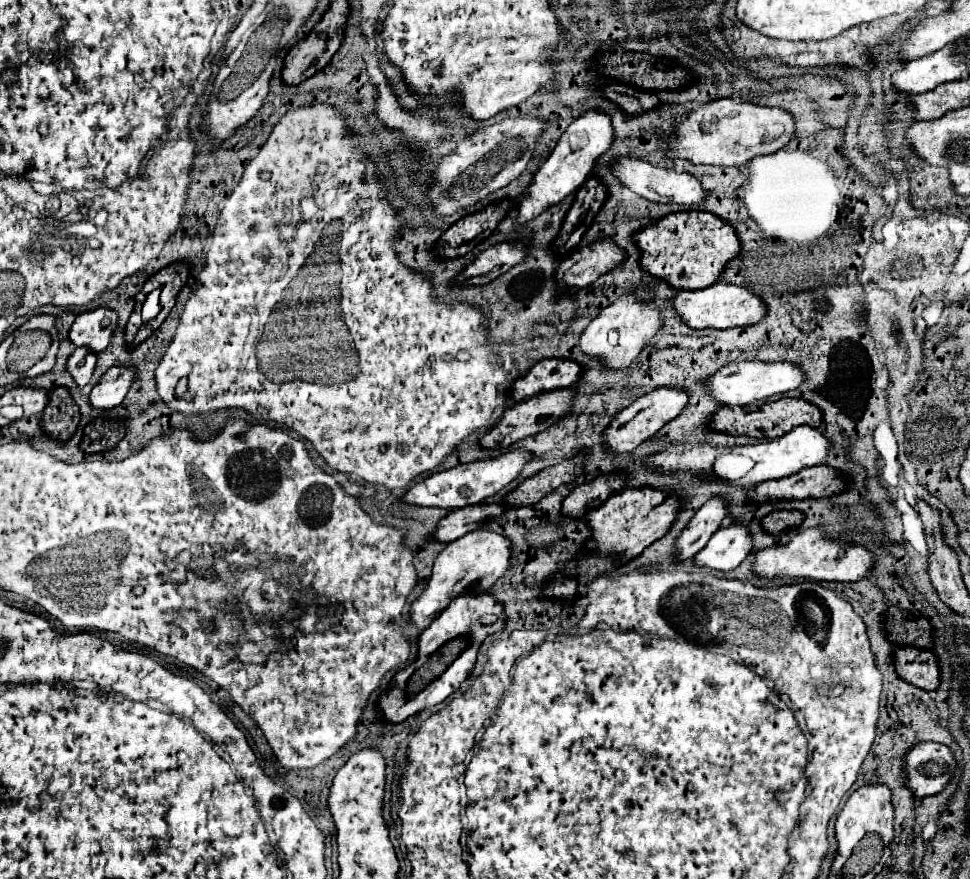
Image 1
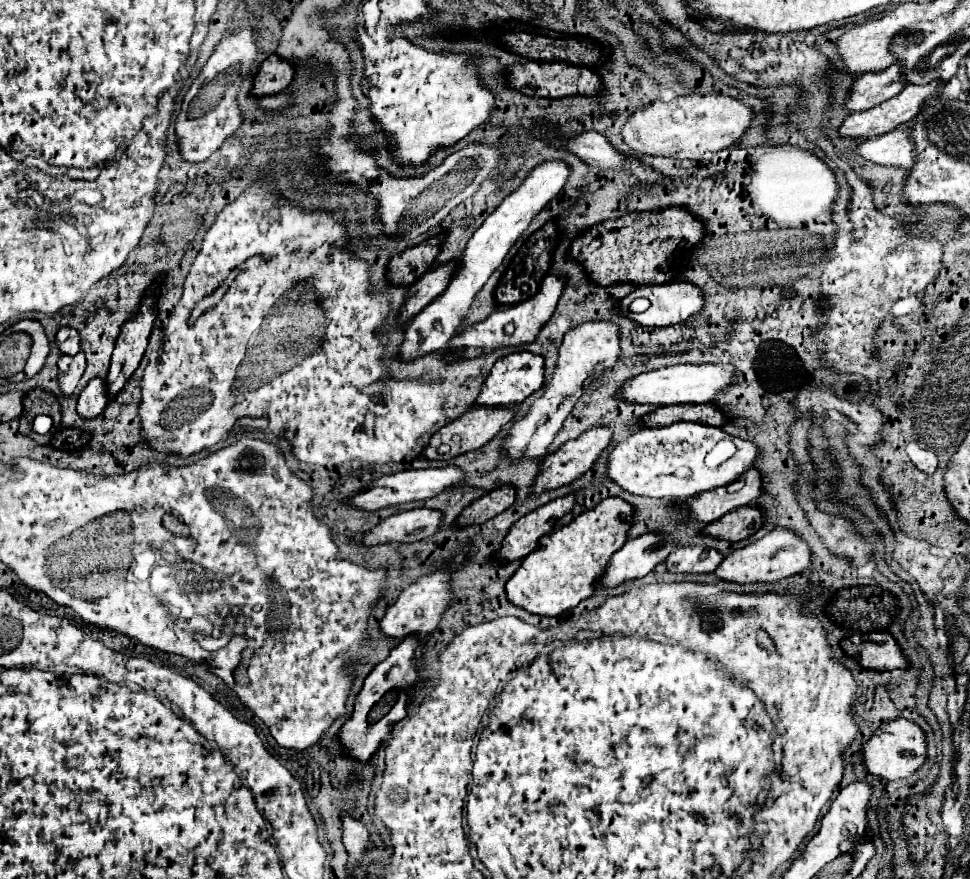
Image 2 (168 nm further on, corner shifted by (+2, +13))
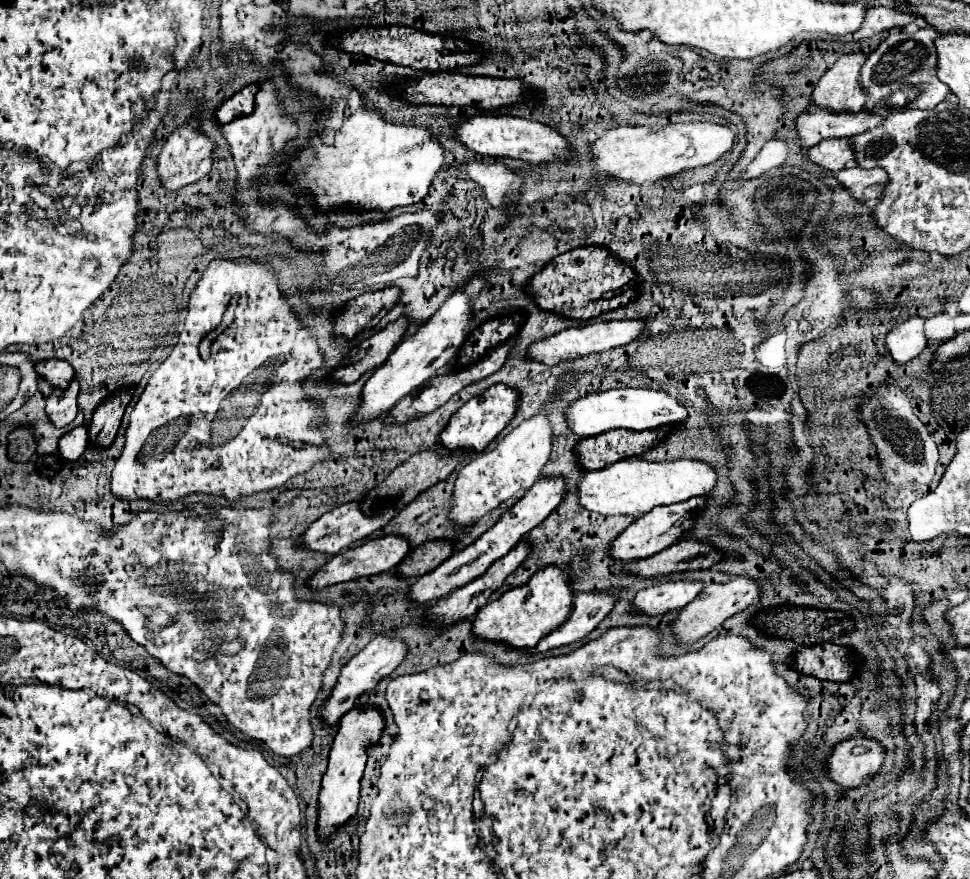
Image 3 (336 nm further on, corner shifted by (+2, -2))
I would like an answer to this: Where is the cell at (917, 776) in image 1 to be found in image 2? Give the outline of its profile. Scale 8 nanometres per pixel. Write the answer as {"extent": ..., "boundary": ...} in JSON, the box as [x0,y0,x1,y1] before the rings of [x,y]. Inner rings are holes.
{"extent":[862,716,926,780],"boundary":[[[900,716],[896,720],[888,720],[880,724],[876,732],[864,742],[862,752],[864,752],[864,768],[870,774],[884,780],[908,778],[922,766],[926,758],[926,738],[924,738],[924,732],[916,724]]]}

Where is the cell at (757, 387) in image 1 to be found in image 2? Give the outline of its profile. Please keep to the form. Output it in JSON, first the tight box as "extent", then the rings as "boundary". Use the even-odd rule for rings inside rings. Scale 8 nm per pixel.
{"extent":[618,364,734,406],"boundary":[[[680,364],[668,366],[652,372],[638,374],[628,378],[618,388],[618,398],[626,404],[652,404],[652,406],[668,406],[668,404],[706,404],[718,392],[728,388],[734,380],[734,370],[730,364],[726,366],[712,366],[712,364]]]}

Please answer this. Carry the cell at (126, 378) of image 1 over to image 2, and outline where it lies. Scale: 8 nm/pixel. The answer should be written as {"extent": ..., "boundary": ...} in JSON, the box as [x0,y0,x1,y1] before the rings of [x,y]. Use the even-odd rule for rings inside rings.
{"extent":[76,378,108,420],"boundary":[[[94,378],[80,394],[76,412],[80,418],[90,420],[104,412],[108,400],[104,400],[104,378]]]}

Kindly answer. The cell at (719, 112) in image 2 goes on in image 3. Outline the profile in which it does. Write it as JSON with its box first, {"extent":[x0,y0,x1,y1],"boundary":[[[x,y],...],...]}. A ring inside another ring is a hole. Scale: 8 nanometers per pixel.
{"extent":[594,123,734,183],"boundary":[[[670,123],[662,129],[652,129],[646,125],[620,125],[604,133],[594,143],[596,165],[600,171],[614,179],[628,179],[634,183],[656,181],[662,177],[678,175],[686,169],[710,165],[720,159],[734,145],[732,129],[718,123]]]}

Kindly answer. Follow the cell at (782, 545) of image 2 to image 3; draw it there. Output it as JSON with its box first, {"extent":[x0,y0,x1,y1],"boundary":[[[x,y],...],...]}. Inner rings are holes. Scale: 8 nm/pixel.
{"extent":[674,575,762,643],"boundary":[[[736,575],[728,583],[710,583],[700,591],[700,595],[694,601],[690,601],[678,613],[678,617],[674,621],[674,631],[676,631],[680,641],[694,643],[696,639],[714,631],[722,621],[726,621],[734,613],[740,613],[740,611],[748,609],[750,605],[760,603],[760,599],[762,599],[762,589],[760,589],[758,581],[754,577],[748,577],[748,575]]]}

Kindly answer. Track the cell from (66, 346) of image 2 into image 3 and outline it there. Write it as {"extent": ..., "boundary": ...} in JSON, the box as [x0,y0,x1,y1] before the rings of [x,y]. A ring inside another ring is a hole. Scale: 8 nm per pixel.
{"extent":[36,359,74,387],"boundary":[[[44,359],[36,363],[36,371],[48,379],[54,387],[68,387],[68,381],[74,377],[74,369],[64,359]]]}

